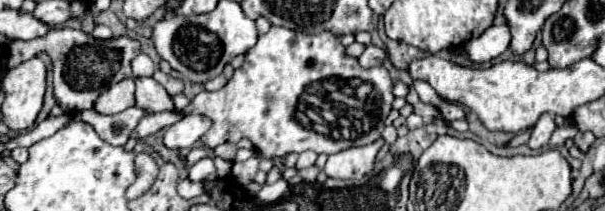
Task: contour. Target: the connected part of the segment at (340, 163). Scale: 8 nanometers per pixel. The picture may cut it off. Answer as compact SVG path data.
M378 139L364 147L350 147L346 151L334 153L324 165L324 173L332 179L362 179L374 171L376 155L382 149L384 139Z

